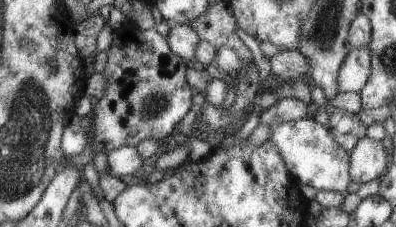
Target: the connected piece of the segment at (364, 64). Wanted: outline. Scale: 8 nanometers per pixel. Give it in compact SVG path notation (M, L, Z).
M367 46L352 47L337 73L337 91L358 93L366 83L370 69L370 54Z

